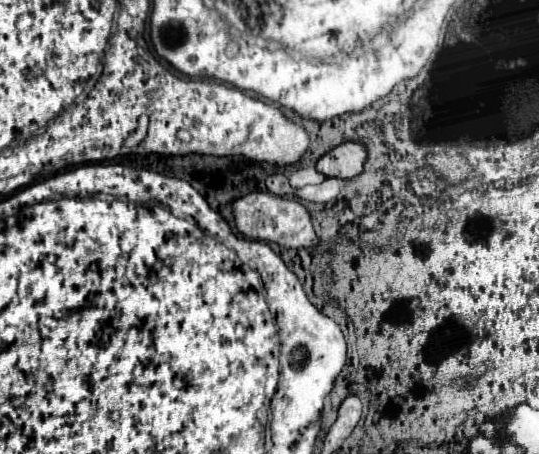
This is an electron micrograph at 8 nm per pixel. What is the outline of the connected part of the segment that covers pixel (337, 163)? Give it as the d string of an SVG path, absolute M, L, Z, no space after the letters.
M344 141L338 147L334 147L330 153L326 153L316 169L324 173L326 177L340 177L350 179L362 173L364 163L368 159L368 147L360 141Z

